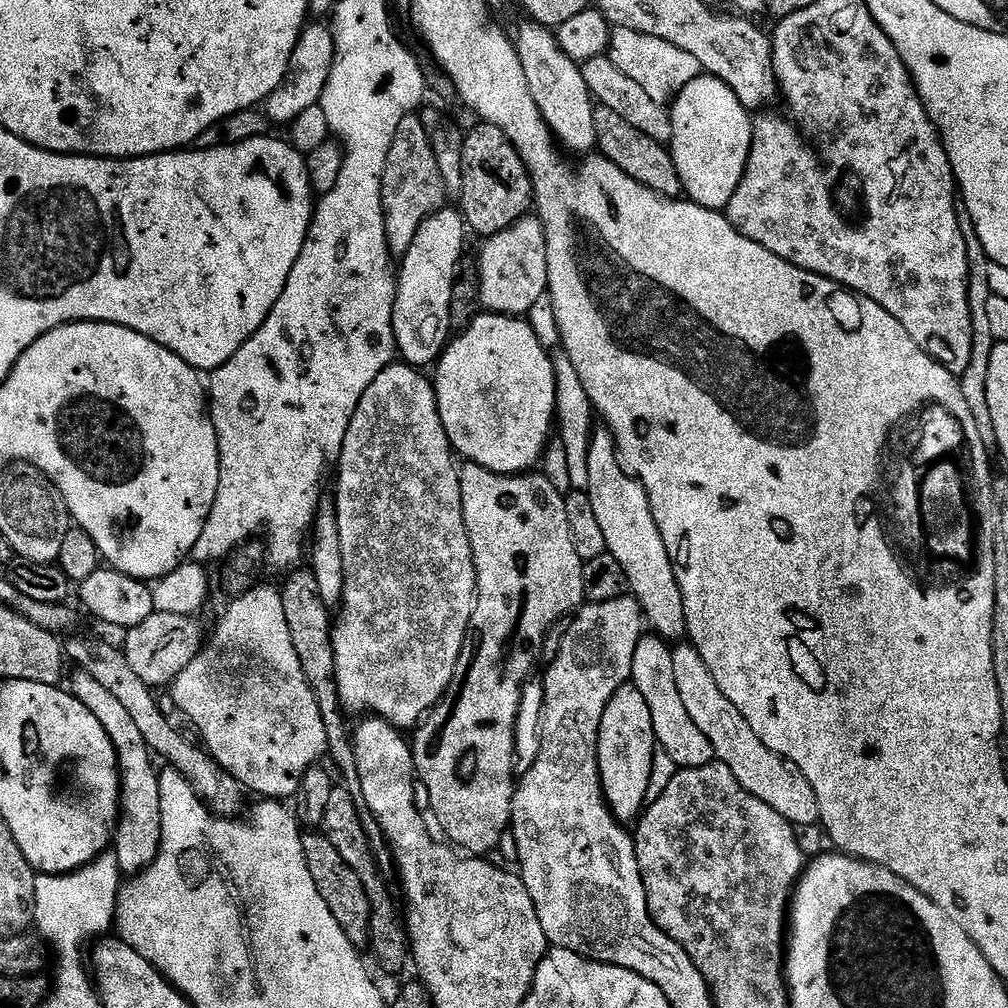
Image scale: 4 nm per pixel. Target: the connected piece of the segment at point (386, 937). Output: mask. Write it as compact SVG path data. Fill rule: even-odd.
M343 786L333 787L330 802L326 805L326 818L322 825L323 835L342 854L346 866L358 874L362 886L366 886L366 898L370 898L370 949L376 955L376 960L388 972L400 972L410 964L410 941L406 931L402 912L396 909L396 900L388 889L385 873L380 871L376 864L375 854L367 840L366 831L363 830L362 818L359 816L358 806L352 801L350 794Z

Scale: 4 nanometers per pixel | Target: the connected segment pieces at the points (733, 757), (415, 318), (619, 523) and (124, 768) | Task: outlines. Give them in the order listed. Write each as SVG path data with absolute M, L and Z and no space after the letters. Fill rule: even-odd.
M680 642L672 648L674 658L674 683L678 685L678 694L686 706L690 718L694 718L694 726L710 738L710 746L716 751L716 760L721 764L730 766L734 778L754 798L766 802L770 810L778 810L782 818L786 818L797 829L803 830L811 824L820 824L820 811L818 798L814 798L814 786L806 782L801 772L796 771L791 764L780 759L778 754L771 752L764 745L762 738L750 730L750 722L742 718L738 706L722 694L718 682L706 670L706 662L698 654L698 650L691 643Z
M451 206L441 208L433 216L426 218L426 222L422 222L422 226L418 226L418 234L414 234L414 243L410 245L410 250L406 250L406 254L398 264L392 325L399 355L402 357L403 363L409 366L435 365L450 343L448 332L453 331L450 318L452 288L456 285L458 275L456 267L459 266L460 255L464 252L464 232L466 233L463 215L455 207L452 208Z
M607 427L595 429L589 450L589 486L587 489L602 535L606 537L607 555L618 558L618 566L628 579L628 592L640 603L643 619L653 633L669 642L685 639L688 627L684 617L682 590L676 581L666 542L658 534L658 522L650 510L650 498L637 477L629 474L616 450L616 440Z
M76 670L76 673L72 676L70 691L82 702L82 706L86 706L86 710L90 710L90 714L94 714L94 718L98 718L98 722L102 722L106 734L110 734L110 738L114 742L114 750L120 763L120 822L116 825L114 851L118 858L121 873L139 874L156 861L162 842L160 775L158 768L152 765L152 760L154 761L153 753L148 751L148 743L146 738L142 738L142 730L138 730L138 726L134 726L134 718L130 718L130 713L123 708L122 702L118 702L118 698L114 698L114 694L110 694L110 690L99 685L91 674L83 670Z

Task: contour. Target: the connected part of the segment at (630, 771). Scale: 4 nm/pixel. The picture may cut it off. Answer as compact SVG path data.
M623 684L610 698L606 710L602 714L600 733L596 743L596 765L600 767L600 789L604 792L604 802L609 812L621 822L635 821L643 813L650 786L650 766L652 755L658 750L654 722L650 722L650 706L646 706L646 698L638 691L635 684Z

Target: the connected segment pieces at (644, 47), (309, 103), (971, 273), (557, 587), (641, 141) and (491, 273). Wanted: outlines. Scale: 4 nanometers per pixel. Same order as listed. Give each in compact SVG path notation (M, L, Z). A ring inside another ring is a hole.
M625 28L613 31L606 55L618 70L622 70L622 74L626 74L626 78L634 78L634 82L638 82L638 86L642 86L642 90L646 90L646 94L650 94L650 98L659 104L671 101L677 92L702 74L700 63L686 54L686 50L678 50L678 46L670 42Z
M324 22L312 23L309 23L304 31L300 33L288 63L288 72L284 76L282 83L272 91L272 95L266 101L268 116L276 124L290 126L300 114L317 107L328 85L330 70L336 57L332 29Z
M964 207L956 209L958 230L962 234L962 242L966 242L966 258L968 259L968 301L970 302L970 322L972 323L972 337L974 346L970 354L970 366L966 366L964 375L959 377L962 394L966 397L966 406L970 406L970 414L974 414L974 426L978 438L982 438L982 446L992 454L997 451L994 438L994 422L990 418L990 406L986 402L986 373L990 371L990 354L998 341L990 334L990 321L986 311L987 304L993 296L990 282L986 279L986 266L990 263L986 250L982 250L982 242L978 238L978 230L974 230L974 218Z
M465 463L463 467L460 468L460 485L462 486L462 510L464 511L464 521L466 522L466 530L470 534L470 550L474 554L474 566L476 567L476 609L472 611L472 627L470 629L470 638L464 643L464 649L460 655L460 664L456 667L456 673L452 679L451 686L448 687L448 692L440 700L440 703L424 717L422 723L415 729L414 735L416 735L416 740L411 741L412 746L412 756L416 759L416 774L419 783L428 791L428 800L432 803L432 808L436 811L436 816L438 819L444 823L444 832L449 841L457 849L463 850L465 848L465 853L468 854L488 854L488 851L499 849L500 839L502 838L504 832L509 831L510 825L512 823L512 799L516 793L516 784L514 783L514 776L512 780L512 767L516 764L516 719L520 716L520 703L524 700L524 683L528 680L528 675L532 672L532 667L536 664L536 659L544 652L544 639L548 636L548 631L552 628L552 623L555 620L560 620L563 616L571 617L573 613L577 611L585 603L584 599L584 566L585 561L578 558L578 550L574 550L574 538L570 538L570 522L566 522L566 506L564 505L564 496L562 492L559 492L550 481L544 476L532 476L536 474L517 474L515 476L500 476L496 472L491 472L486 470L482 466L477 464Z
M597 110L594 114L594 130L599 155L614 162L614 166L618 166L618 170L625 172L634 182L665 198L676 198L681 195L680 179L672 161L672 153L665 145L657 143L652 138L646 138L646 134L634 130L630 122L607 110Z
M525 218L511 224L496 236L489 236L483 241L484 249L480 252L480 298L479 303L484 304L489 313L497 316L523 317L531 313L532 307L539 300L545 299L548 291L548 263L546 262L546 238L540 221L535 218Z

